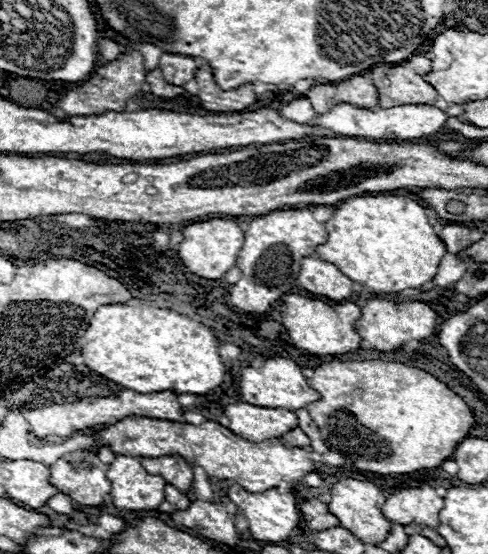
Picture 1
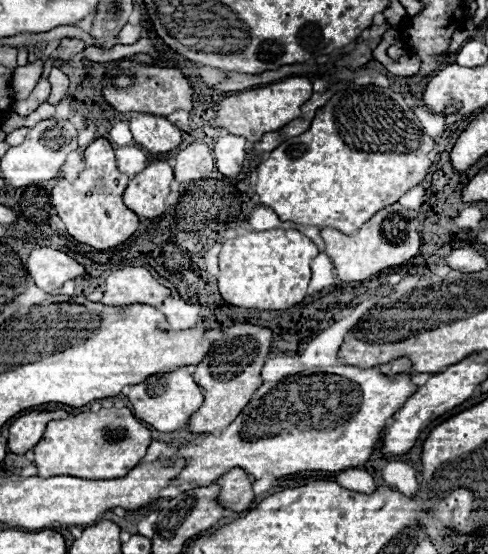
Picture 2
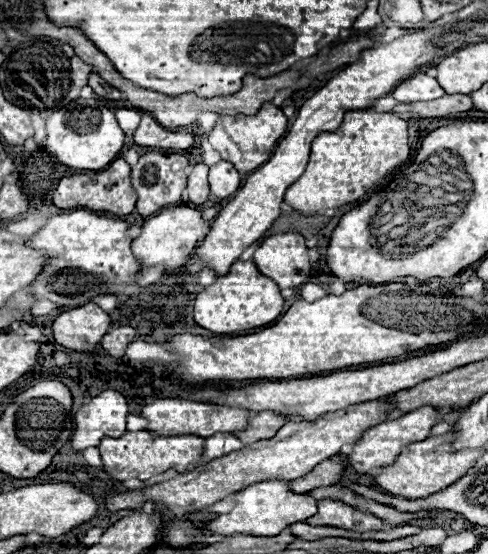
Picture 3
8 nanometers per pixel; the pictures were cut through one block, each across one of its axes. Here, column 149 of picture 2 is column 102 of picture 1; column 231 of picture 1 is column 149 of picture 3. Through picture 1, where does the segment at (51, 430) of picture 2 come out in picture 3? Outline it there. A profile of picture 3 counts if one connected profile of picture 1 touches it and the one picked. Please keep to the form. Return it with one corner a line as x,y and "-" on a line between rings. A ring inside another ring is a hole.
138,430
138,432
126,432
120,438
104,438
100,442
98,450
100,450
102,462
104,462
104,472
110,478
124,482
128,478
148,480
170,468
174,468
178,472
186,472
188,464
198,462
202,446
204,446
204,438
200,438
200,436
192,436
192,434
158,436
148,430

